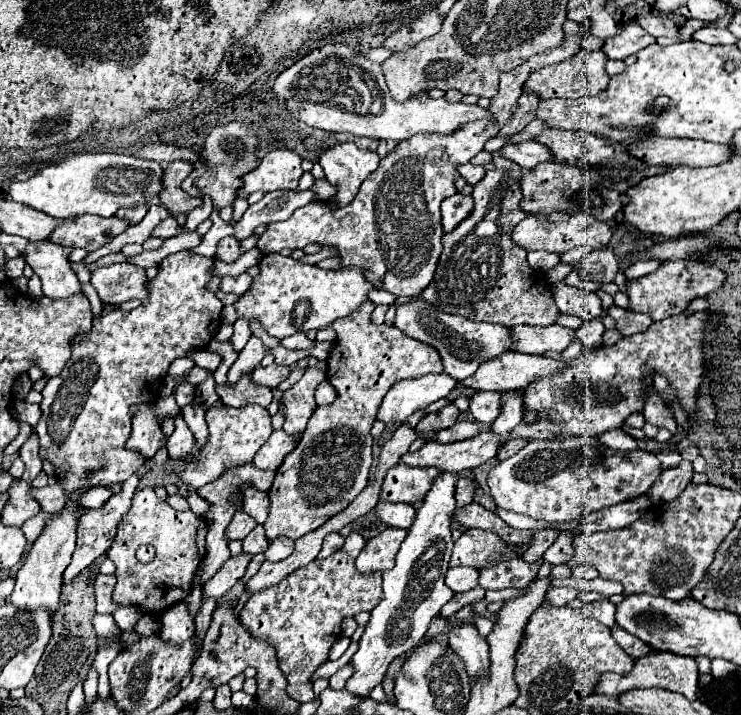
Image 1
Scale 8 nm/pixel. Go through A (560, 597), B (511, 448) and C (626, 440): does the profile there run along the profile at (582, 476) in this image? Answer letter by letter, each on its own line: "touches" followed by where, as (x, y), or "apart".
A: apart
B: touches (515, 452)
C: touches (612, 448)

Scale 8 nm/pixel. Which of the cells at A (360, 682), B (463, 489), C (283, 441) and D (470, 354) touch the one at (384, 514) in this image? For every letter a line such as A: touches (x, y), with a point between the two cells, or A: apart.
A: touches (414, 518)
B: apart
C: apart
D: apart

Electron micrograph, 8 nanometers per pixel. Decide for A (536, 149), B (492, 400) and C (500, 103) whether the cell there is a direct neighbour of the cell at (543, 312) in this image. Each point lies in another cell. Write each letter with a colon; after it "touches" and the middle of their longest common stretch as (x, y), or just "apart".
A: touches (512, 160)
B: apart
C: touches (436, 265)

